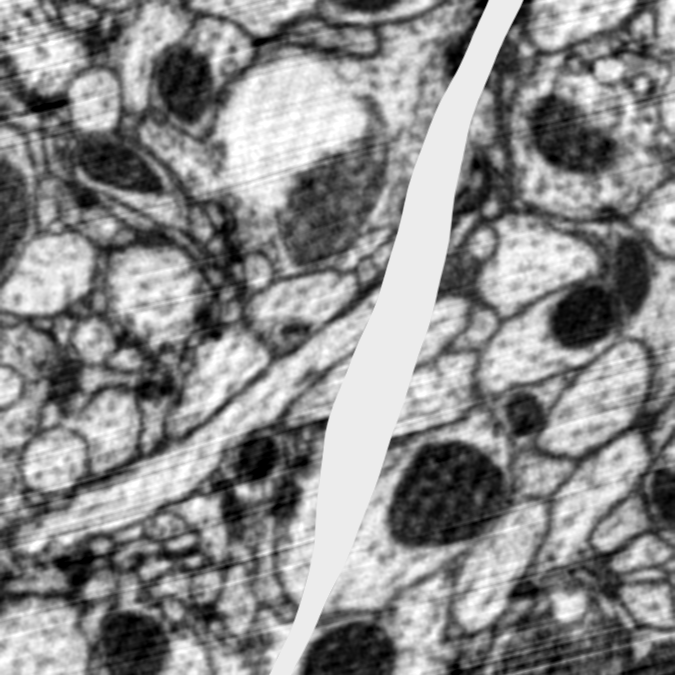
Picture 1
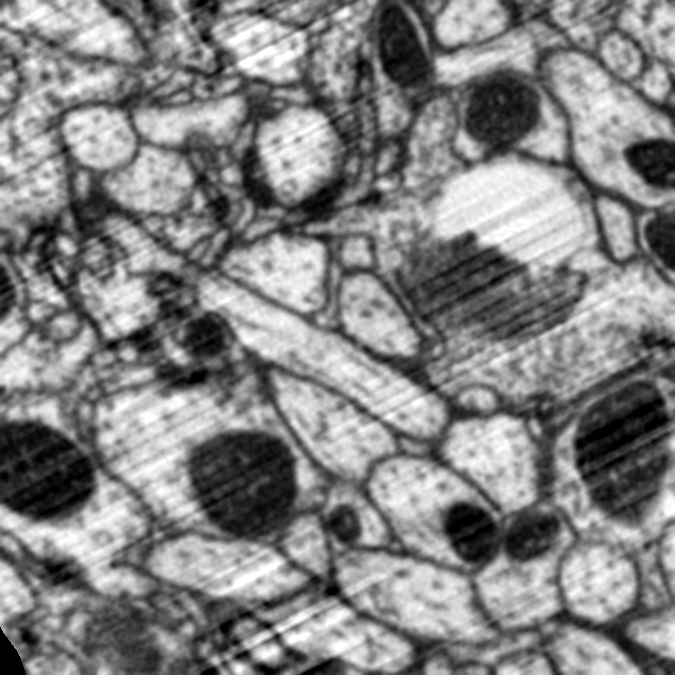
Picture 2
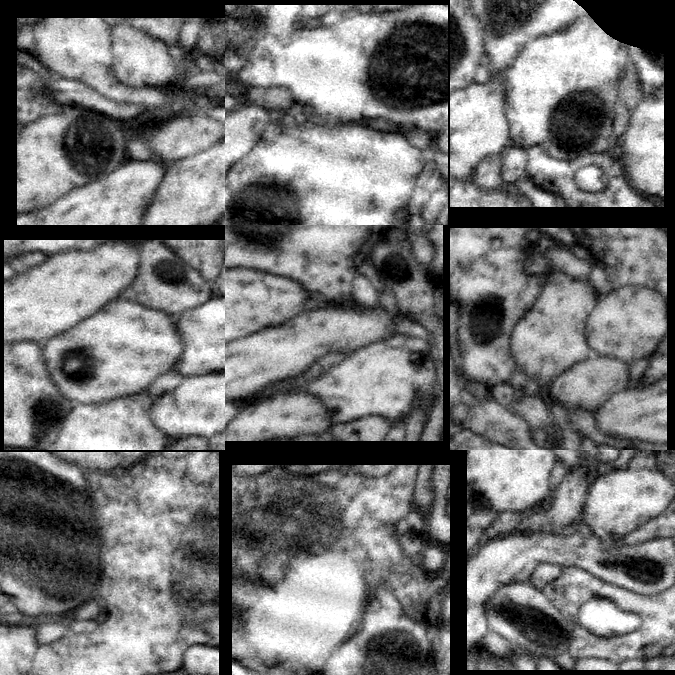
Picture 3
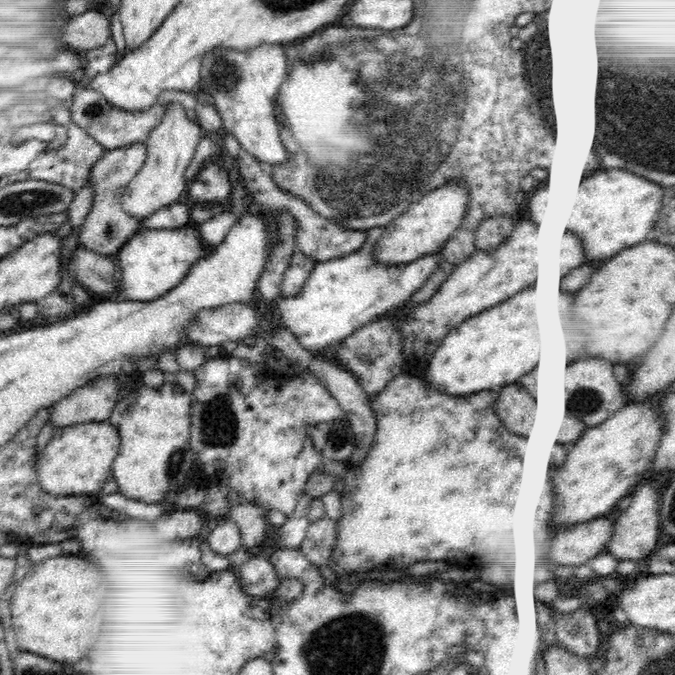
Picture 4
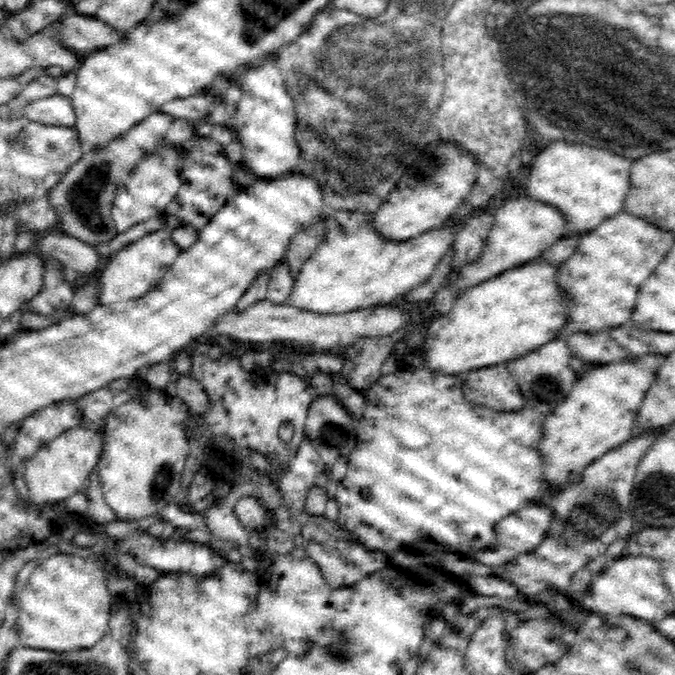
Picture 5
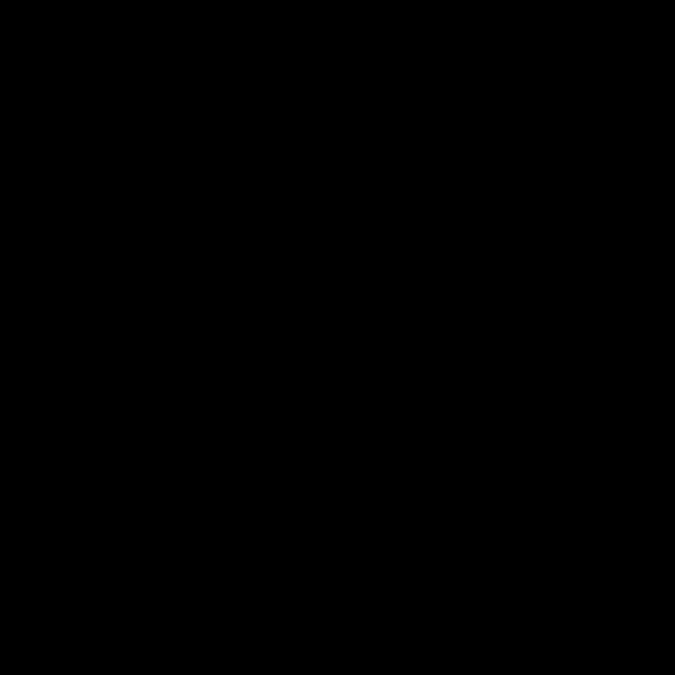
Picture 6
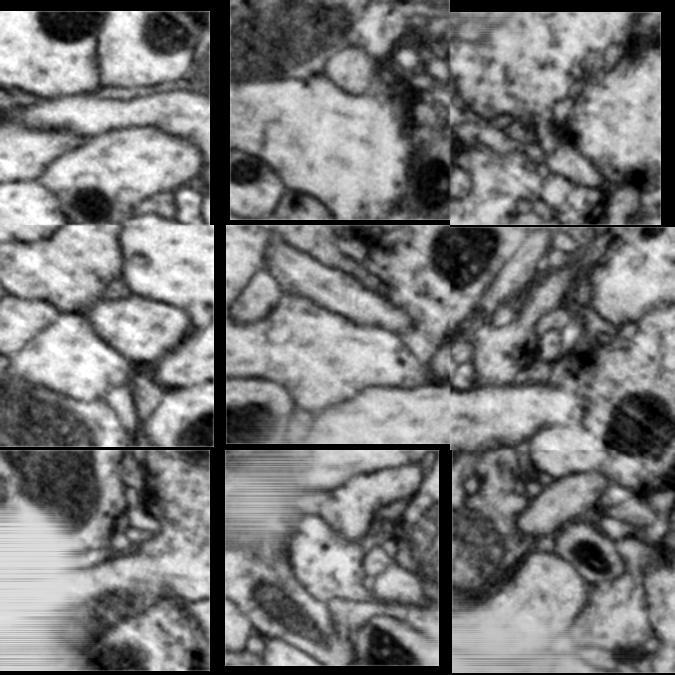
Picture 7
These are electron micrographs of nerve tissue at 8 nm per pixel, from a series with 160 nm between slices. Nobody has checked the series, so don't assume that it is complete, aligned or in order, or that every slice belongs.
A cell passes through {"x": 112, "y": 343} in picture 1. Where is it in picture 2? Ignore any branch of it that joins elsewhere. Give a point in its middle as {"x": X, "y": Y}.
{"x": 219, "y": 120}

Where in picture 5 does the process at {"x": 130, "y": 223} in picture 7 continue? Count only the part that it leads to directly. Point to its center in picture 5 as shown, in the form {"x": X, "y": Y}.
{"x": 523, "y": 309}

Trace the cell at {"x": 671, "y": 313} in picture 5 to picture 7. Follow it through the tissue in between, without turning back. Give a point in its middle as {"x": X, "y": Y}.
{"x": 22, "y": 218}

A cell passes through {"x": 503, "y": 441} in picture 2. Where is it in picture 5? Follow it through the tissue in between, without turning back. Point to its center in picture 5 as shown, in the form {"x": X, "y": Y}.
{"x": 589, "y": 185}

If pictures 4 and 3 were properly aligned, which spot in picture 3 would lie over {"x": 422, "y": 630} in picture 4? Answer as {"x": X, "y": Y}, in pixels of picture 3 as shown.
{"x": 346, "y": 67}

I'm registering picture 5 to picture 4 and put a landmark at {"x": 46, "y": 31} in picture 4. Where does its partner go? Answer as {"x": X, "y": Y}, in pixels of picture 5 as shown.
{"x": 16, "y": 34}

